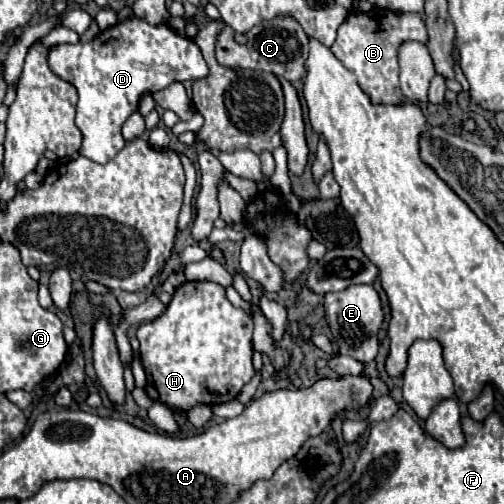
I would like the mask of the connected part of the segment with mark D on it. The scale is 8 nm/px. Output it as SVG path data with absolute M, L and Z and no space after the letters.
M127 18L121 24L115 24L113 28L103 30L95 40L87 44L57 44L49 48L47 62L53 74L57 74L61 80L73 84L79 92L77 102L77 118L75 124L83 134L83 144L79 148L81 156L87 156L89 160L95 160L97 164L105 164L117 156L117 152L125 146L125 140L121 136L123 122L137 110L139 98L149 92L163 90L171 82L185 82L185 80L197 80L207 76L207 64L195 46L191 38L179 36L175 30L171 30L167 24L149 26L145 20L139 18Z

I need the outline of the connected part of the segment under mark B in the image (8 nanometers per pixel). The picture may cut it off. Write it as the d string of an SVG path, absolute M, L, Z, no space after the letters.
M351 12L347 20L339 26L337 40L331 46L333 54L341 60L341 64L353 72L363 92L369 94L373 102L383 104L399 104L401 102L401 88L399 88L399 64L397 64L397 48L405 40L419 40L427 42L427 30L421 22L419 14L395 14L389 12L389 32L375 32L379 28L375 14L365 12Z

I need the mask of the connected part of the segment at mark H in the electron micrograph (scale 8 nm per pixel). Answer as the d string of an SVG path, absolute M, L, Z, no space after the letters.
M185 282L173 294L173 300L161 316L137 328L139 358L147 374L145 392L153 402L161 402L175 412L187 412L197 404L217 406L235 400L243 386L253 378L253 320L243 308L235 308L227 298L223 286L215 282Z

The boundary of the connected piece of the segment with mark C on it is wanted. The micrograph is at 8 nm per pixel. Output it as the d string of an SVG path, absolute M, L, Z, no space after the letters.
M275 16L275 20L263 20L261 24L251 28L251 32L247 32L245 38L247 42L239 44L235 40L235 30L223 22L223 28L217 36L217 48L215 48L217 62L227 68L251 68L251 70L271 72L289 82L301 80L305 76L303 62L309 52L307 34L303 32L303 28L293 16Z

